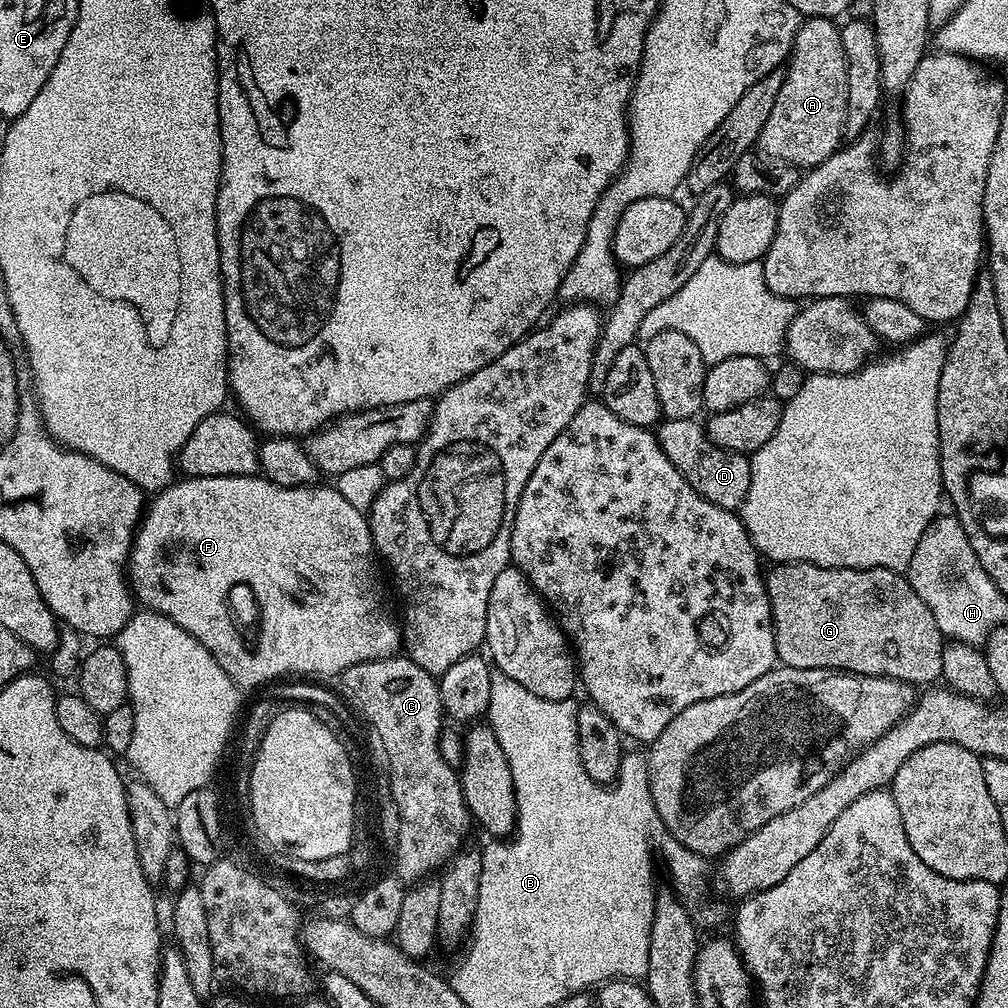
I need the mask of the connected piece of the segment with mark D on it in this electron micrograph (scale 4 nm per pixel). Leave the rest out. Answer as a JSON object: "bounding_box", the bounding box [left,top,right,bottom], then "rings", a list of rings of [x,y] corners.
{"bounding_box":[655,419,752,512],"rings":[[[699,419],[664,420],[655,429],[656,440],[662,446],[666,458],[674,462],[674,470],[714,506],[722,506],[728,512],[736,512],[744,504],[746,490],[750,490],[750,470],[752,461],[745,453],[729,452],[717,446]]]}

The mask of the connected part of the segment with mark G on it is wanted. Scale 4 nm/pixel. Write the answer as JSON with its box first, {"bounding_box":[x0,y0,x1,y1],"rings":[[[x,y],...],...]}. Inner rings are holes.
{"bounding_box":[764,562,946,686],"rings":[[[779,562],[773,563],[769,568],[772,569],[769,572],[767,569],[764,586],[768,591],[770,610],[772,611],[776,659],[783,667],[835,668],[838,672],[851,672],[853,676],[885,676],[913,686],[932,686],[941,679],[942,650],[946,640],[940,633],[930,607],[926,606],[922,598],[911,588],[907,575],[885,568],[823,568],[817,564],[782,564]]]}

